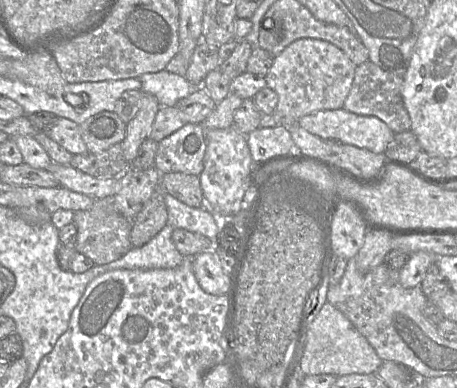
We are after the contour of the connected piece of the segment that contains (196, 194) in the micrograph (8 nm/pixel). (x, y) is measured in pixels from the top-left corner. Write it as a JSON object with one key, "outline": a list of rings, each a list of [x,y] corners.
{"outline":[[[168,173],[160,177],[160,186],[165,193],[193,207],[205,206],[199,176],[184,173]]]}

